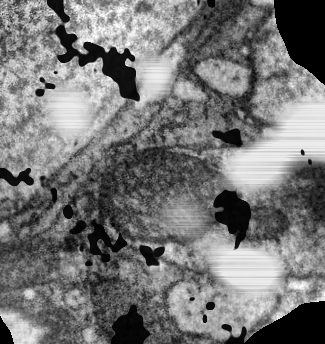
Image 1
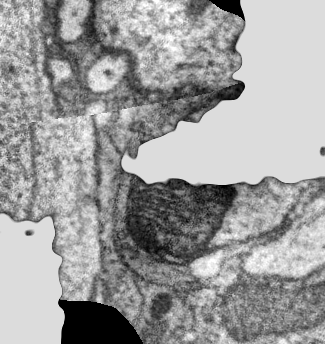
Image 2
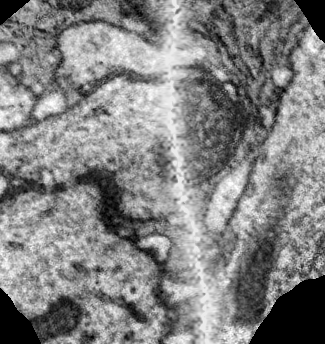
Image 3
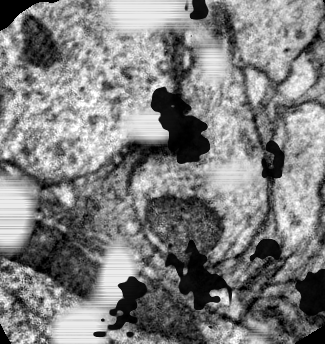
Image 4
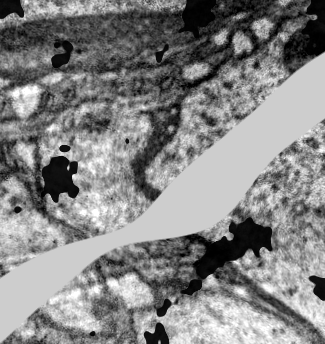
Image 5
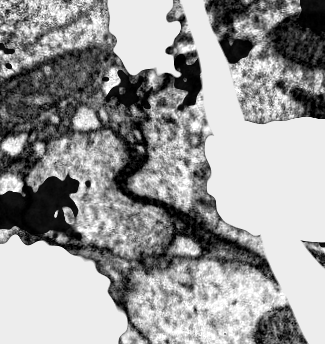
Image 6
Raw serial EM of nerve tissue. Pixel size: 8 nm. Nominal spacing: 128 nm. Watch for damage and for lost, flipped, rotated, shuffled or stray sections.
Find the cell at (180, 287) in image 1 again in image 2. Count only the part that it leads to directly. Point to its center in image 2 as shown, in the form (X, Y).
(303, 246)

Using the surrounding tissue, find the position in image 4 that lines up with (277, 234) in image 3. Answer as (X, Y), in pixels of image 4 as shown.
(73, 275)

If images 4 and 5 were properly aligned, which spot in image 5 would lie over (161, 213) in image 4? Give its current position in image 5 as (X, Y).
(123, 125)

